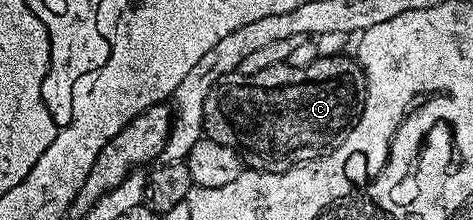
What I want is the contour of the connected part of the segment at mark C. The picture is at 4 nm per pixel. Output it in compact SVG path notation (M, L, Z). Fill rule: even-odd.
M323 54L303 67L283 61L273 63L271 67L261 67L251 75L225 75L204 101L202 129L205 138L239 152L249 170L280 173L299 163L311 163L314 159L331 155L337 149L340 137L345 136L361 115L365 99L366 75L357 58Z

